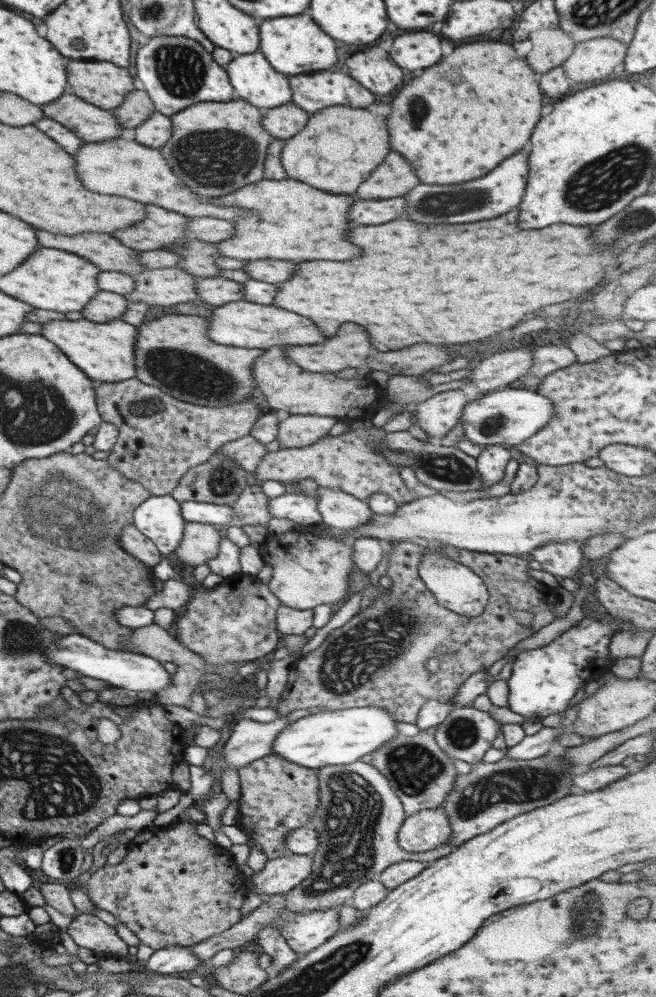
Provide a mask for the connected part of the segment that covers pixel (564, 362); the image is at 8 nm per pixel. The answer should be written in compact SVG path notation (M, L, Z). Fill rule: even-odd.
M546 345L543 347L537 347L533 350L533 361L527 369L525 375L515 379L509 383L510 388L526 388L523 385L523 378L527 376L533 376L533 378L541 378L553 370L569 366L575 363L575 353L569 348L563 345Z

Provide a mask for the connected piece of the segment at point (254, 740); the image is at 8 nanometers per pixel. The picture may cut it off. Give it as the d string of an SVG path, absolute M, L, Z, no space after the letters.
M277 718L267 723L239 719L218 752L219 770L223 772L227 768L243 768L245 764L269 755L275 735L289 723L286 718Z

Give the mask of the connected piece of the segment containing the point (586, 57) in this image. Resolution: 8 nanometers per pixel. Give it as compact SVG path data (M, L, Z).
M591 38L574 44L571 55L560 64L570 82L605 80L621 69L626 46L612 38Z

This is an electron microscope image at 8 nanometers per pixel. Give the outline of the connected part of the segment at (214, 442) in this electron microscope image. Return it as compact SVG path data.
M135 377L114 383L93 382L93 390L101 421L109 422L117 428L115 444L104 460L125 479L137 481L153 497L170 495L188 469L205 463L222 444L247 435L248 429L260 415L255 407L257 400L253 397L227 406L201 406L171 398L155 386L147 386Z

